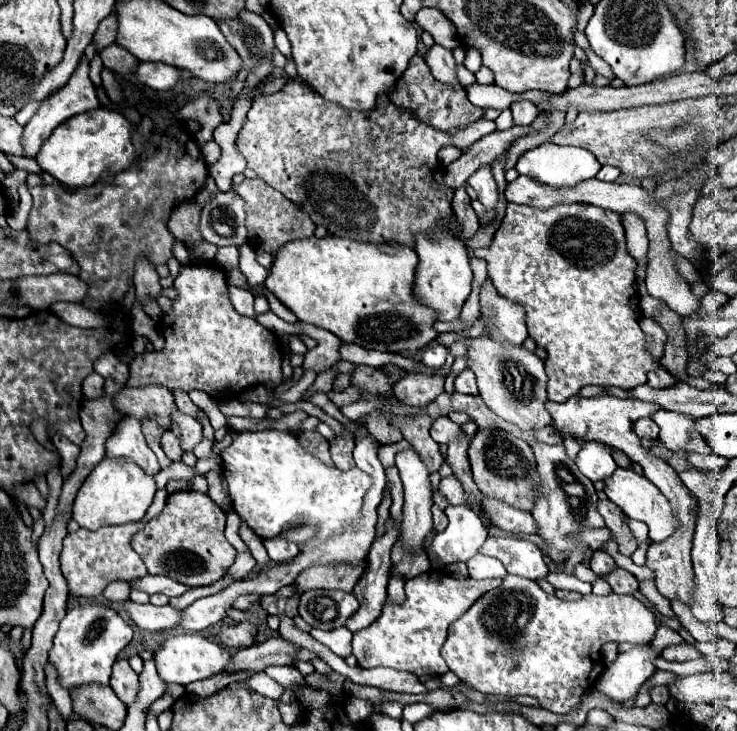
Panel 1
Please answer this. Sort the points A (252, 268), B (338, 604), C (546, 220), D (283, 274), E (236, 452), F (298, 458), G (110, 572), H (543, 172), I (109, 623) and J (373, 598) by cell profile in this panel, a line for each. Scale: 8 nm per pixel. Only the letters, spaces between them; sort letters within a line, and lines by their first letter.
A
B
C
D
E F
G
H
I
J

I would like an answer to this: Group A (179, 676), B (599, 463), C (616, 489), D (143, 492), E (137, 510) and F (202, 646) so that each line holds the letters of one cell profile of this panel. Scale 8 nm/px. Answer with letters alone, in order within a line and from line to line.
A F
B
C
D E

